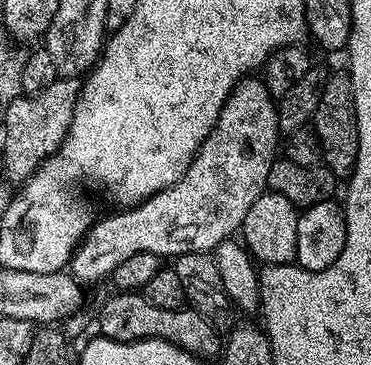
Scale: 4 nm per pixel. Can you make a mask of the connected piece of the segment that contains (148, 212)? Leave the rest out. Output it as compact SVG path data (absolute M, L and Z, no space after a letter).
M260 77L242 78L227 96L219 112L219 120L211 128L207 140L203 140L187 172L177 183L132 208L118 209L118 214L98 217L94 221L89 227L89 233L82 238L81 245L73 252L73 277L82 284L97 282L100 278L108 279L113 270L119 268L119 264L123 264L123 260L127 260L127 256L133 256L135 252L151 252L160 254L162 259L173 260L178 254L213 252L221 242L232 239L241 229L247 208L255 204L256 198L264 194L269 185L269 173L279 154L277 105L274 95L269 93Z

